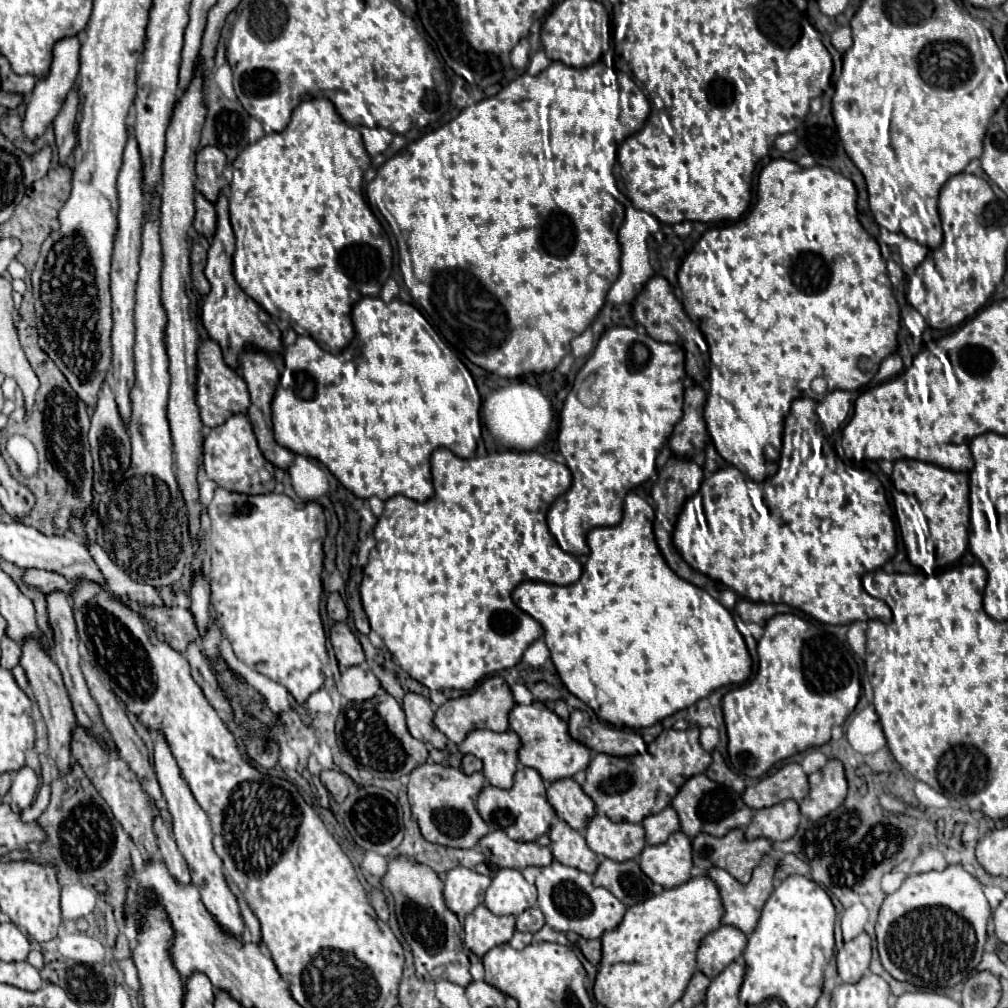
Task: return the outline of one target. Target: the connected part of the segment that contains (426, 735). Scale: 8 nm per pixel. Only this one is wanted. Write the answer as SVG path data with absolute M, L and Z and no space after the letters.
M406 693L402 709L406 713L406 723L408 723L408 731L412 733L412 737L430 743L436 749L444 749L446 747L446 737L434 727L432 723L432 709L430 709L430 701L418 693Z

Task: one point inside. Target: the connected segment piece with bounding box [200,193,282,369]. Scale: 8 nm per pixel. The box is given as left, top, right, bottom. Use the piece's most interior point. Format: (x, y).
(234, 320)

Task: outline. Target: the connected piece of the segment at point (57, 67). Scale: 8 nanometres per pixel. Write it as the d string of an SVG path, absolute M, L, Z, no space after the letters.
M68 37L68 39L62 39L62 41L56 43L56 47L54 47L54 61L52 61L50 73L46 77L38 79L38 83L36 83L32 95L30 95L30 101L28 101L24 121L22 121L24 135L30 141L36 141L54 123L56 115L60 113L60 105L64 105L64 97L76 85L78 65L80 65L78 63L78 53L80 53L80 41L78 41L78 37Z

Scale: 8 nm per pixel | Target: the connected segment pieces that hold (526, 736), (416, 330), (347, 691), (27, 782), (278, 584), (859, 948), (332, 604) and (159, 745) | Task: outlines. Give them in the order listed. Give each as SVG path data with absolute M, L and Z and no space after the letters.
M534 701L532 705L514 705L514 709L508 713L508 723L510 729L518 733L522 743L518 749L520 763L536 769L542 779L552 783L564 777L574 777L578 771L584 771L588 767L590 749L586 745L580 745L578 741L572 741L566 721L562 721L544 703Z
M362 297L354 309L352 309L352 323L354 323L354 331L356 331L356 337L352 339L352 343L338 355L334 353L328 353L324 349L318 347L318 343L310 337L310 335L300 335L298 341L290 347L286 347L286 353L284 353L284 371L280 375L280 383L276 387L276 395L274 395L274 401L272 401L272 423L274 423L274 437L276 441L290 449L292 453L298 453L298 455L304 455L304 457L312 457L312 459L318 459L320 463L324 463L334 475L336 479L346 487L350 489L356 497L362 497L362 499L368 499L372 495L380 497L382 501L394 497L394 495L406 495L414 501L426 501L428 497L432 497L434 493L431 470L430 470L430 456L434 449L438 447L446 447L450 449L454 455L466 459L466 457L472 457L476 451L476 442L481 435L482 427L480 422L480 408L481 397L476 387L475 381L471 375L471 372L465 366L465 364L459 359L456 351L448 343L440 337L440 334L434 329L434 327L424 318L422 313L410 305L410 303L402 303L398 299L390 301L390 303L384 303L380 297Z
M348 667L342 673L336 687L348 701L356 703L356 701L372 699L378 693L380 683L378 683L378 679L374 677L372 671L364 671L360 667Z
M22 767L14 775L14 781L12 781L12 787L10 787L10 793L8 793L8 803L10 803L12 811L20 813L22 809L30 807L36 799L38 787L40 787L40 783L38 783L36 773L30 767Z
M216 489L214 491L214 499L208 505L208 515L212 521L212 529L210 529L210 603L216 611L218 621L224 625L226 635L234 647L234 653L240 661L244 661L246 665L266 665L264 673L268 677L272 677L274 681L278 681L280 685L284 685L292 697L298 703L304 703L314 691L318 691L324 685L324 671L322 671L322 659L320 655L326 655L326 635L324 635L324 627L320 621L320 597L322 597L322 571L324 571L324 549L322 549L322 538L327 534L326 519L322 513L322 507L316 501L308 501L308 503L300 503L300 507L294 503L294 499L290 499L284 493L264 493L264 495L242 495L242 493L232 493L228 489Z
M860 933L856 939L846 941L844 947L836 953L838 961L838 975L844 983L856 983L868 971L870 965L870 937Z
M330 593L330 597L328 597L328 617L332 621L346 621L348 619L346 605L338 593Z
M160 731L156 733L156 739L154 739L154 769L156 769L158 783L162 787L162 795L168 803L168 811L172 815L172 833L174 833L180 853L184 855L184 859L190 867L192 883L198 887L206 909L216 917L216 921L222 925L222 929L228 933L234 933L234 935L242 935L244 921L240 915L238 899L230 891L230 887L224 879L222 859L214 853L214 845L212 845L214 831L212 831L210 819L202 811L202 807L196 803L196 799L192 797L192 791L188 789L188 783L184 781L184 777L180 777L180 767L176 765L176 759L172 757L172 751L168 749L168 741L164 741L164 733L160 733Z

